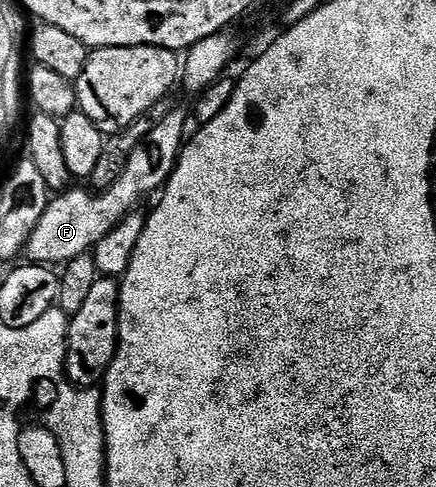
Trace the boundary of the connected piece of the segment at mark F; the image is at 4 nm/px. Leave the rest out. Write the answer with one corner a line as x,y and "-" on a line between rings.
175,108
160,122
154,123
152,131
141,139
125,164
125,170
115,184
94,196
90,189
68,188
56,193
45,208
37,228
29,236
25,254
35,264
66,264
77,256
88,253
101,241
126,214
132,213
135,206
146,194
162,191
167,179
175,171
179,162
179,151
185,145
185,120
188,111

